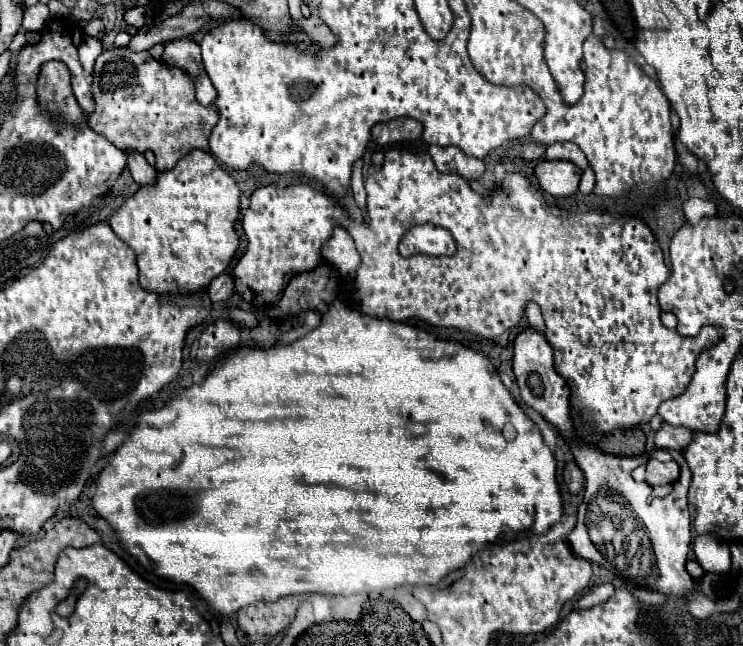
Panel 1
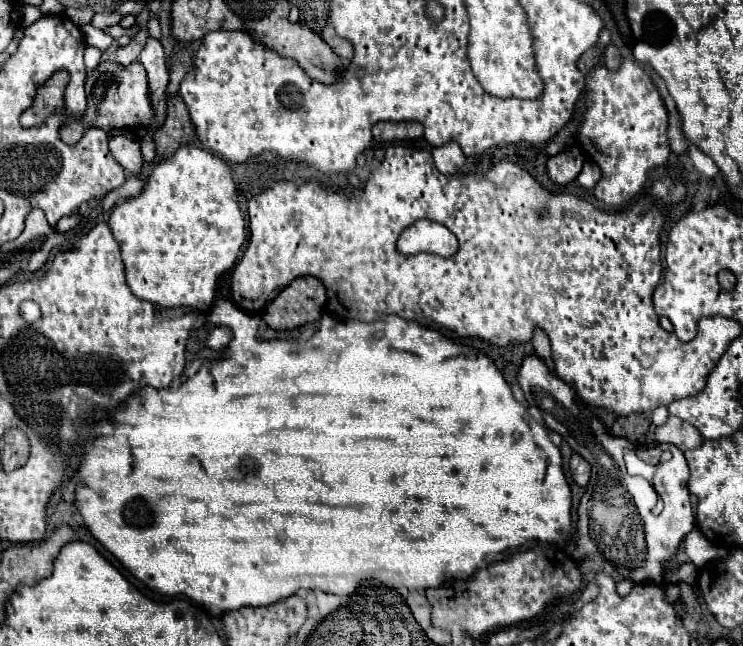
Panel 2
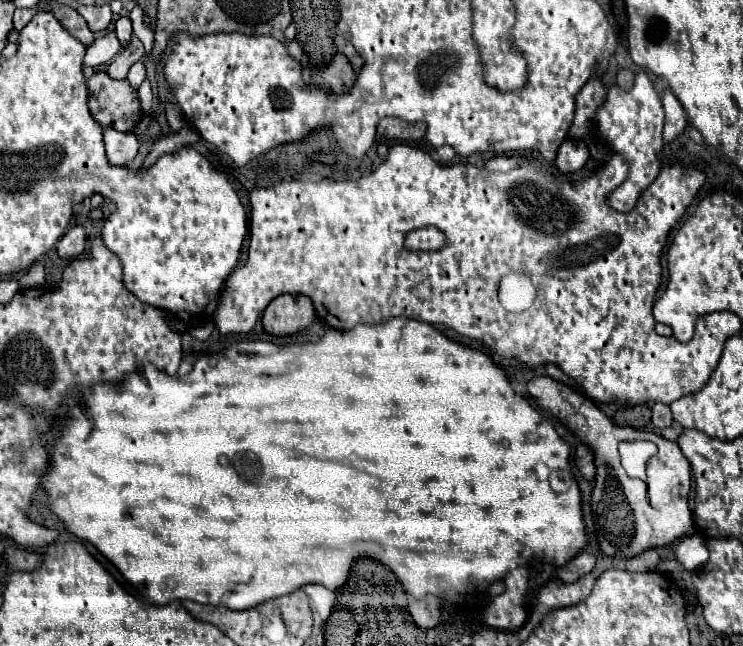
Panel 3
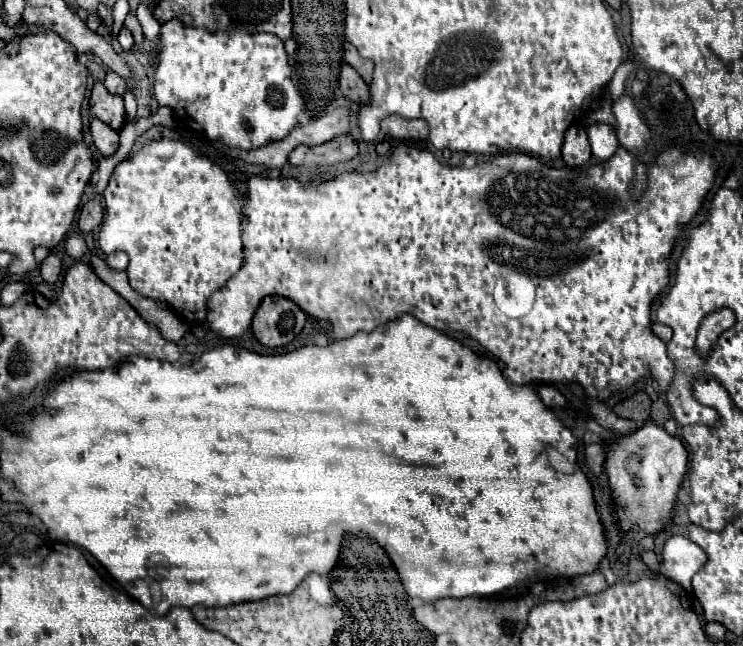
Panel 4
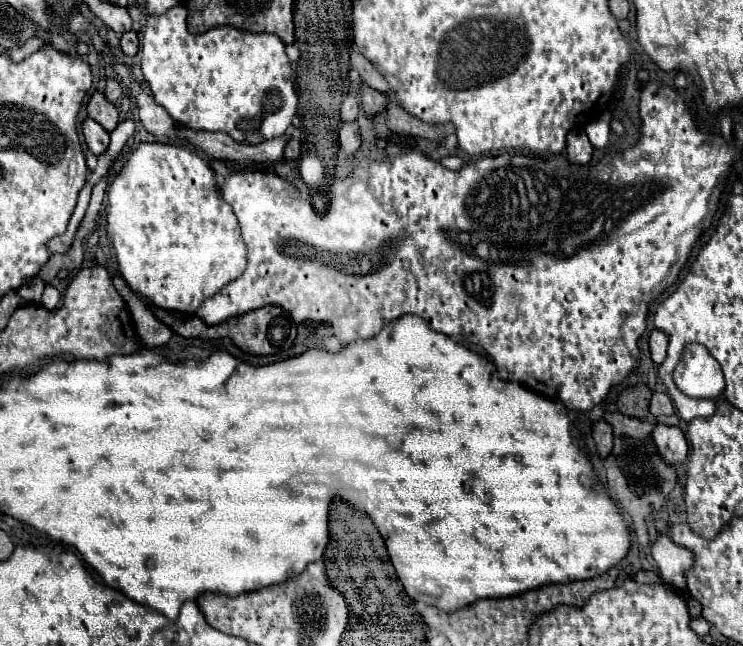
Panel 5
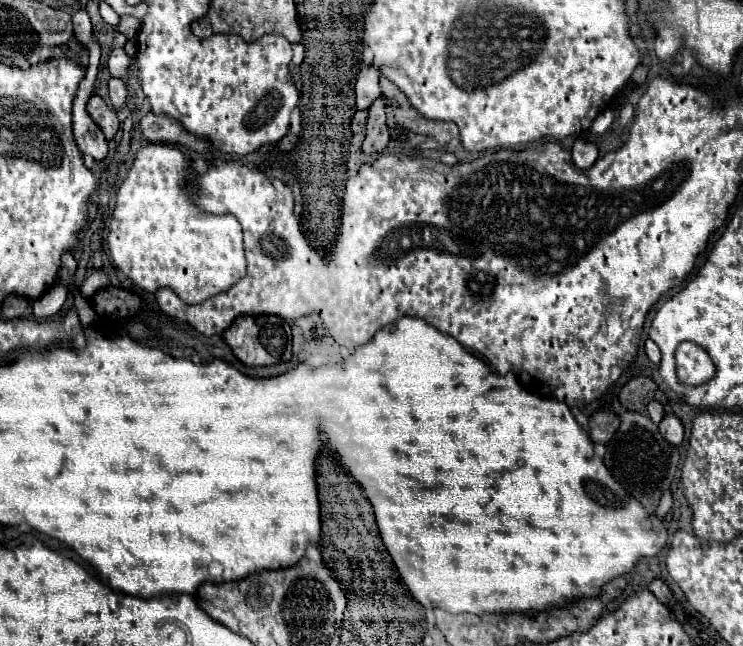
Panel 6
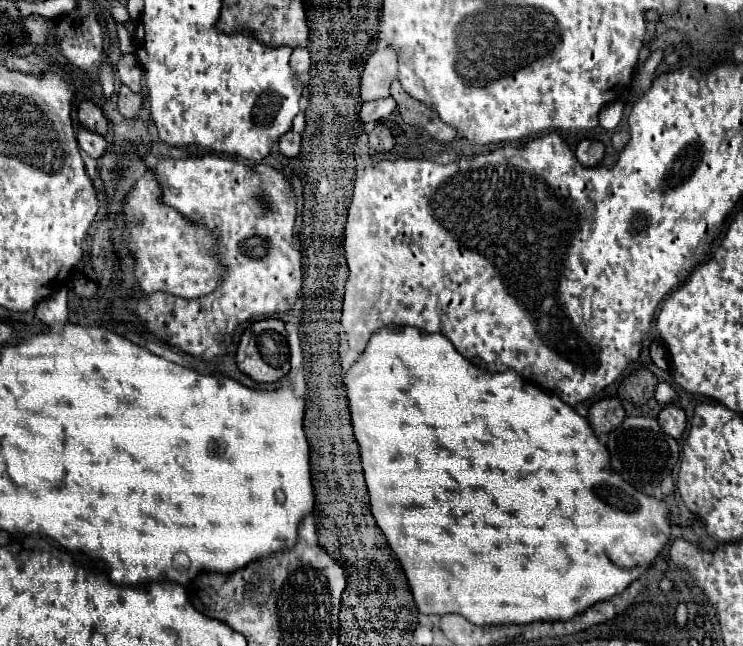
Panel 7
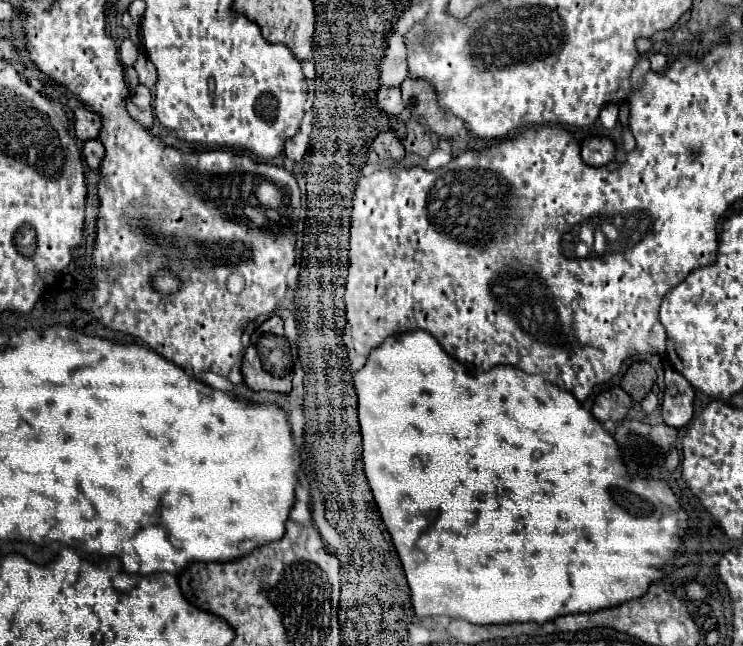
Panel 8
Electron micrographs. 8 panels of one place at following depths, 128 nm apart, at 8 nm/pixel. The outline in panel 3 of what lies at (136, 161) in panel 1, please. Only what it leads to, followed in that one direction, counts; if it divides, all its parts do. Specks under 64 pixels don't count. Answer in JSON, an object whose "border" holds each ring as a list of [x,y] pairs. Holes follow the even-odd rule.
{"border":[[[104,128],[104,146],[110,164],[128,166],[136,158],[138,138],[134,134],[120,134],[114,128]]]}

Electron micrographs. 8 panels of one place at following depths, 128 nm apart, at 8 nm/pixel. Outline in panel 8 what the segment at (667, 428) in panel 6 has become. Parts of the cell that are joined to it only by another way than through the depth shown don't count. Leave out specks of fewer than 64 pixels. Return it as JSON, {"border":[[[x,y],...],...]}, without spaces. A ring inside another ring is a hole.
{"border":[[[670,362],[664,364],[666,370],[666,390],[662,398],[662,418],[668,426],[682,428],[690,422],[694,412],[694,388],[692,384],[672,368]]]}

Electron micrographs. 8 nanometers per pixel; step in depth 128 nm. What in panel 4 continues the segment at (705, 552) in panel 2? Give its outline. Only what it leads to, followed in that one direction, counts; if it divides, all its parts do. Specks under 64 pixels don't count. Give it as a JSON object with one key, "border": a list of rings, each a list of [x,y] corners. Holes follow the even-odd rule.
{"border":[[[670,536],[662,550],[662,574],[684,590],[692,590],[692,576],[706,564],[706,556],[702,548],[696,548],[692,540],[684,536]]]}

